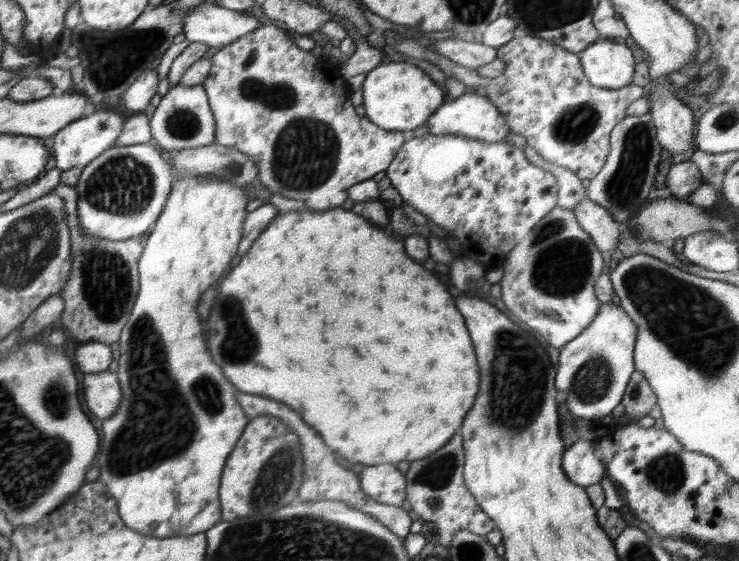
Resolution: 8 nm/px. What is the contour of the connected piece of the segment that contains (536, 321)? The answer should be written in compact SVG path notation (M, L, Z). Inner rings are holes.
M554 207L534 229L506 256L504 274L500 280L502 300L508 310L525 322L533 332L544 336L552 346L562 348L574 340L594 320L601 302L595 294L595 284L602 274L604 260L590 235L578 224L573 210Z

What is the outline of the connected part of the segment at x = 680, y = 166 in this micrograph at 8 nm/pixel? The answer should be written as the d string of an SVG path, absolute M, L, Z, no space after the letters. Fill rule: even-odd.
M691 160L673 164L666 176L666 191L676 197L688 197L704 180L698 167Z

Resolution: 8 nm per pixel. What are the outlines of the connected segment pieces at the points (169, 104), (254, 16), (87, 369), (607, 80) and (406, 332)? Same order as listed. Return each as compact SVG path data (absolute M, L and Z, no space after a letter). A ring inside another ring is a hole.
M202 85L171 87L156 106L149 125L157 146L166 154L177 150L208 146L215 142L217 128L214 114L209 107L209 100Z
M204 1L185 14L183 33L191 43L226 46L262 28L262 21L258 12L228 10Z
M94 340L80 345L74 352L75 365L85 374L108 371L112 356L110 345Z
M618 39L591 44L579 57L592 86L614 90L632 83L636 60L632 60L632 52Z
M334 208L330 212L288 212L276 216L268 224L266 230L259 235L250 252L246 252L236 268L222 280L220 292L214 300L212 312L203 323L203 334L208 336L207 349L216 366L222 369L223 375L240 391L248 394L268 396L280 402L286 402L292 410L296 410L318 434L324 442L340 452L346 460L364 466L394 464L402 460L420 460L442 448L454 432L460 428L466 412L472 408L472 402L478 394L480 374L478 362L474 356L472 340L466 330L464 318L454 306L454 298L448 294L446 286L440 280L418 266L410 256L404 254L404 238L396 234L390 226L380 228L370 224L366 218Z

